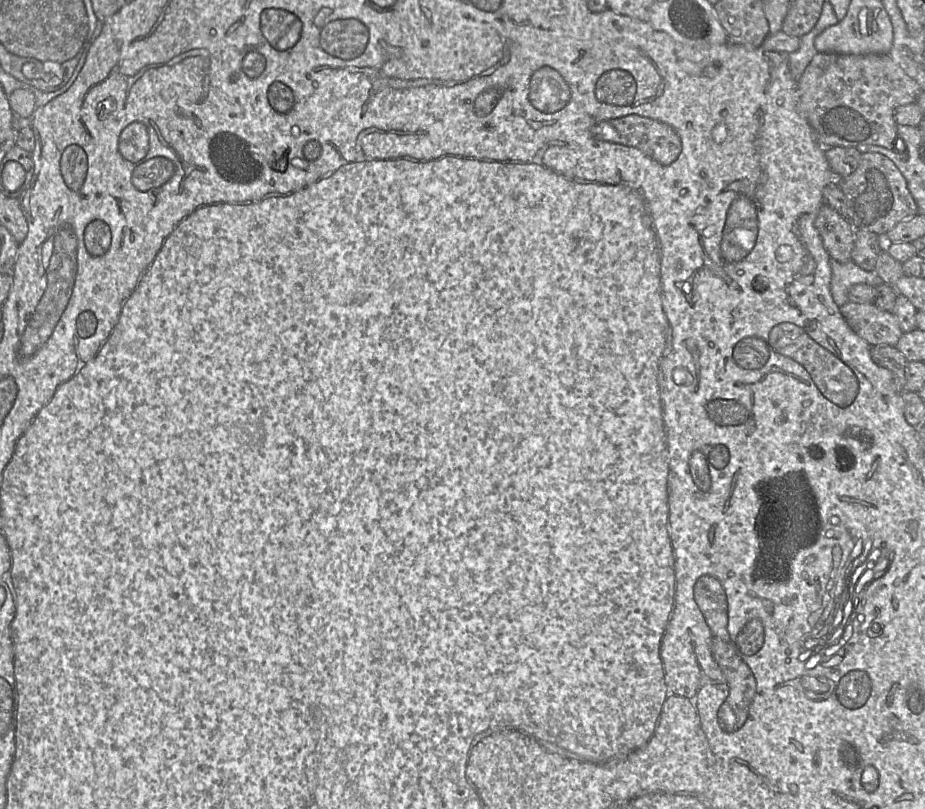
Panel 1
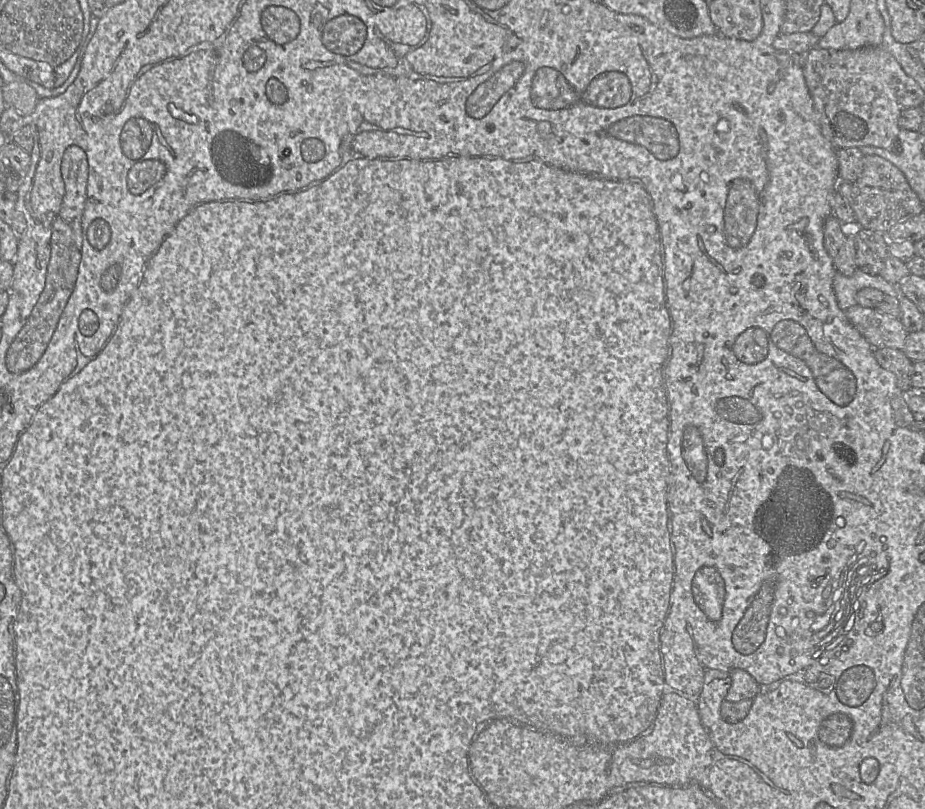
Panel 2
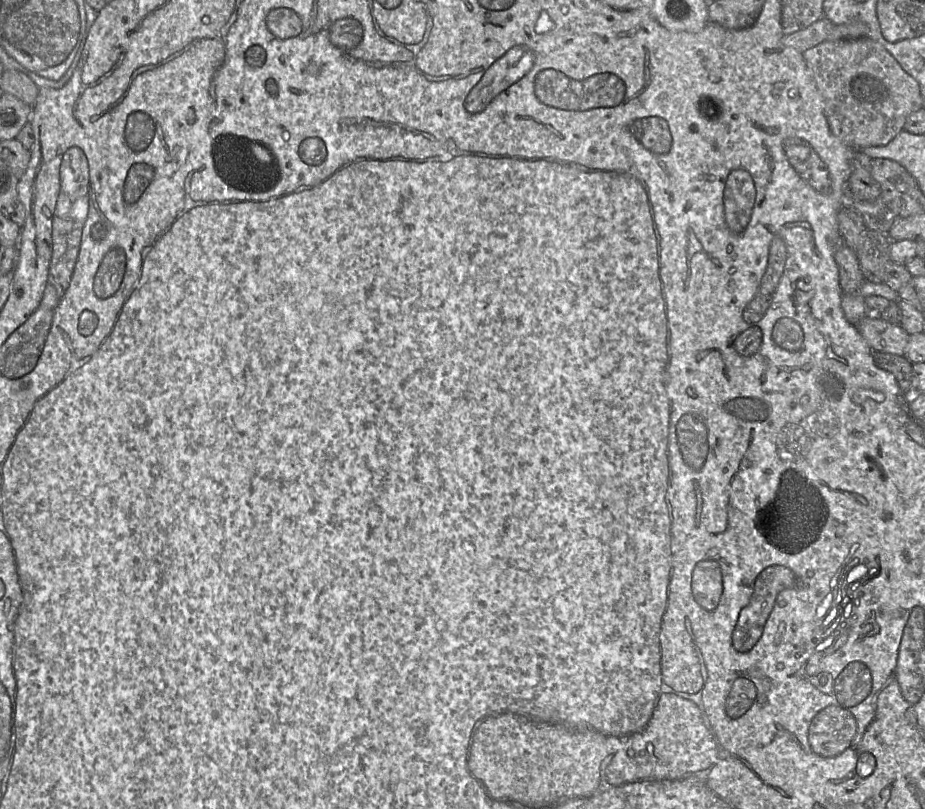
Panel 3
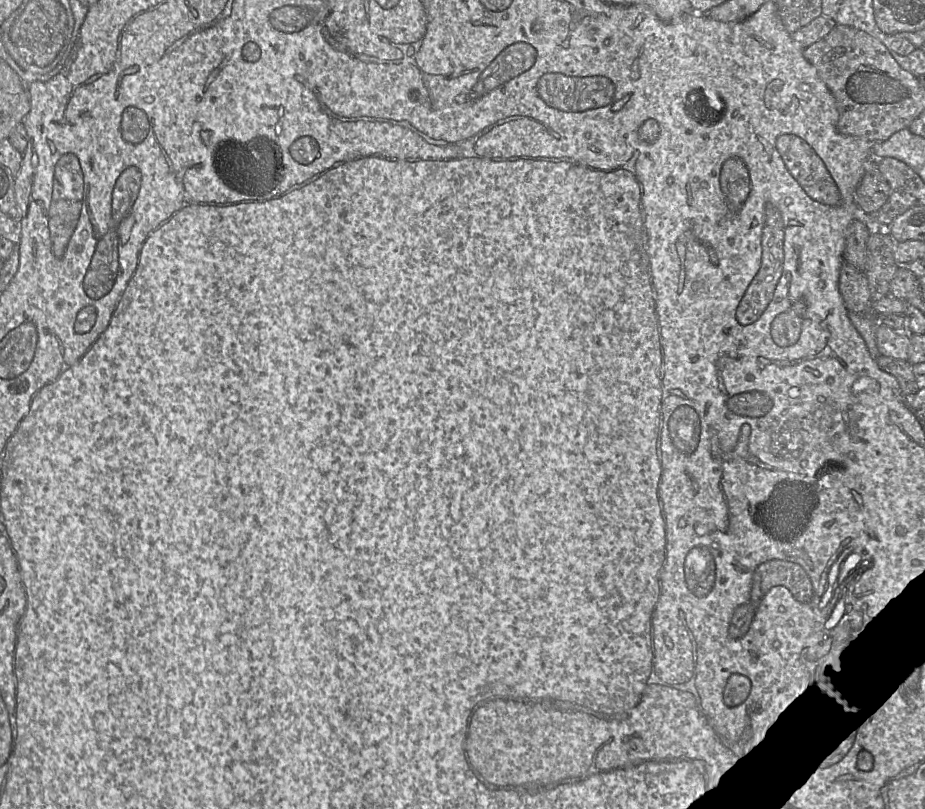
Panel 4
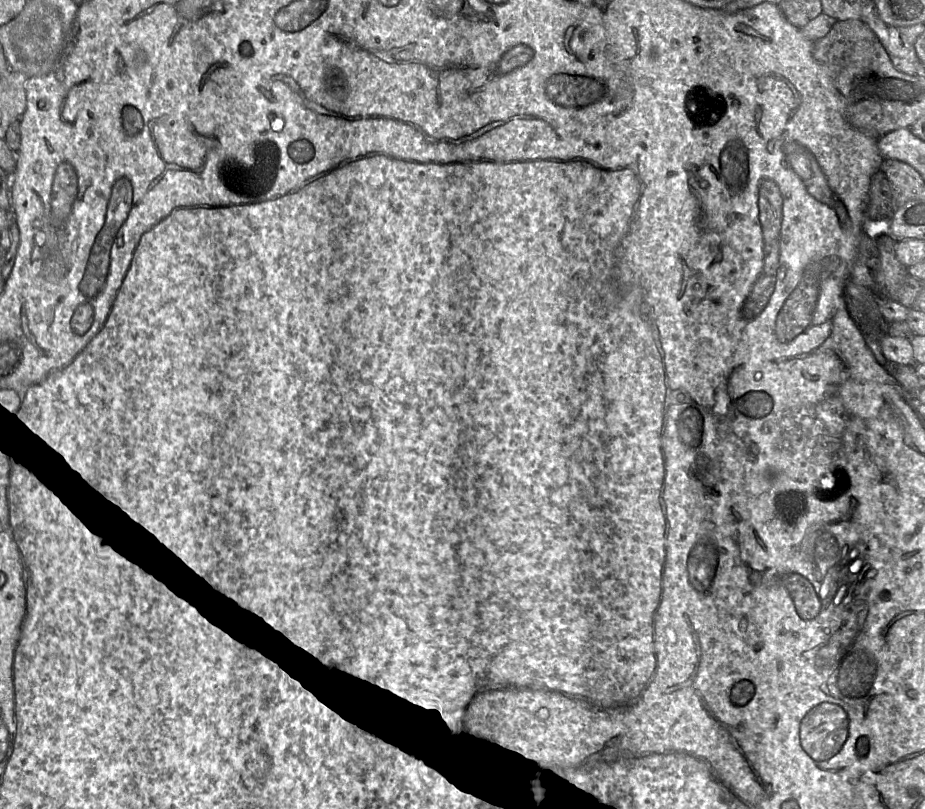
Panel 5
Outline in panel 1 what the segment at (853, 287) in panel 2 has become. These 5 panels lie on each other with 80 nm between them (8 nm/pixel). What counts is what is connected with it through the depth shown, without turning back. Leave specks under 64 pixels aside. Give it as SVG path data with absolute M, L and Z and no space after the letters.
M831 259L830 289L835 303L841 307L849 301L850 288L856 284L877 286L883 283L875 271L865 271L852 260L841 263Z

